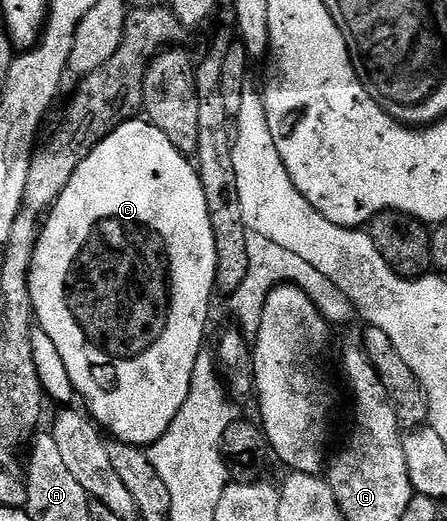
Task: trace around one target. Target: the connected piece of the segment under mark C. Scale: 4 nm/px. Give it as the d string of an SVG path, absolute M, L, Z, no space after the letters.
M145 118L129 120L107 134L107 138L103 138L103 142L99 142L99 146L95 146L95 150L91 150L83 162L79 162L79 170L71 174L71 182L67 182L63 194L59 194L44 217L41 237L37 239L29 267L29 289L36 323L58 347L71 386L78 397L85 399L84 407L88 415L113 440L138 446L156 442L165 433L167 426L171 426L175 414L179 414L179 406L187 402L195 362L206 343L205 323L209 320L209 303L215 297L215 234L211 230L211 214L207 214L207 198L203 194L201 179L190 157L175 150L175 146L171 146L171 138L167 138L163 130Z

